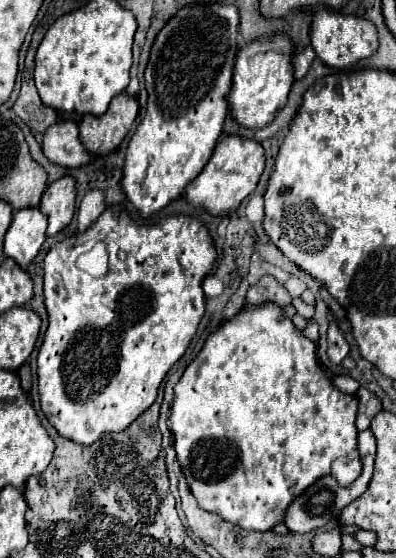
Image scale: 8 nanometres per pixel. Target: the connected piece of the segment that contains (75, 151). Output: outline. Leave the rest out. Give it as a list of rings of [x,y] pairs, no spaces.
[[[58,121],[44,133],[44,155],[62,167],[82,167],[90,163],[90,153],[78,139],[74,121]]]

